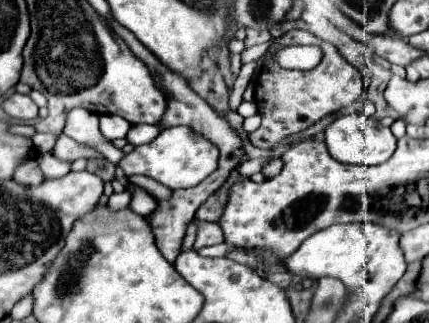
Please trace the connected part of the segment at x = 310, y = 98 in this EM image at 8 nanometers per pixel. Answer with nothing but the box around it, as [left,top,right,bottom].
[249,29,363,149]

